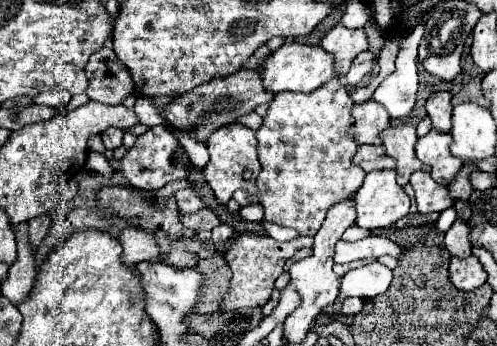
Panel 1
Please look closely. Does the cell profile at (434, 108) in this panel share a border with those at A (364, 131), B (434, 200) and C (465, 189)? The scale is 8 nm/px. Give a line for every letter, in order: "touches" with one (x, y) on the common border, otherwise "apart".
A: apart
B: apart
C: apart

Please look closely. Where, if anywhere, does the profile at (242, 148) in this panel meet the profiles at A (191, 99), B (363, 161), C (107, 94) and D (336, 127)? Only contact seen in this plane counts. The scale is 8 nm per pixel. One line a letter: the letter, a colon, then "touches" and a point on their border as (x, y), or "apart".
A: touches (219, 128)
B: apart
C: apart
D: touches (259, 163)

